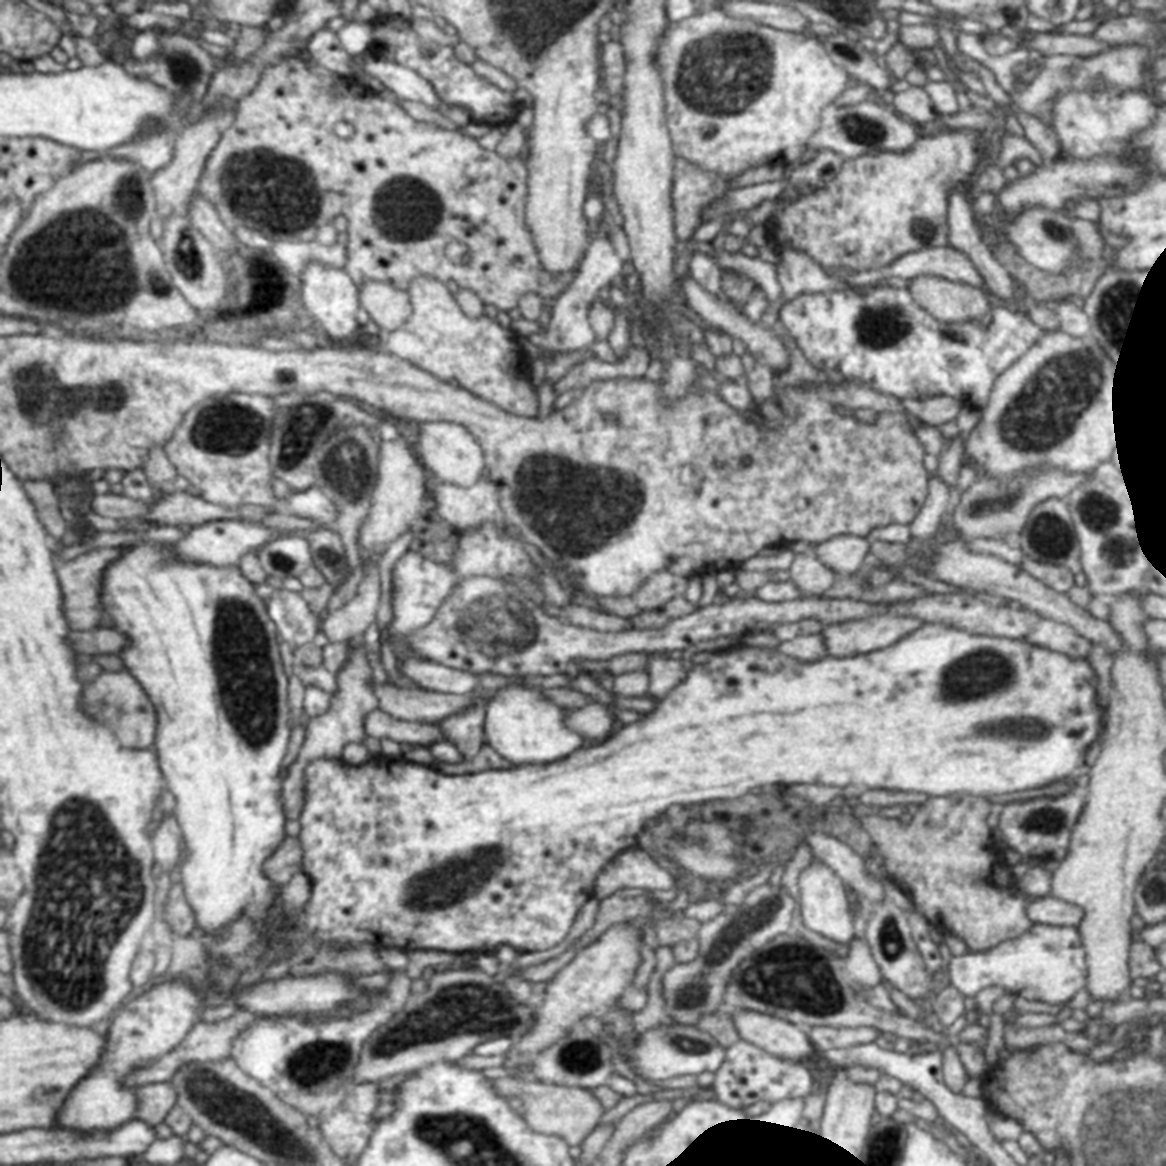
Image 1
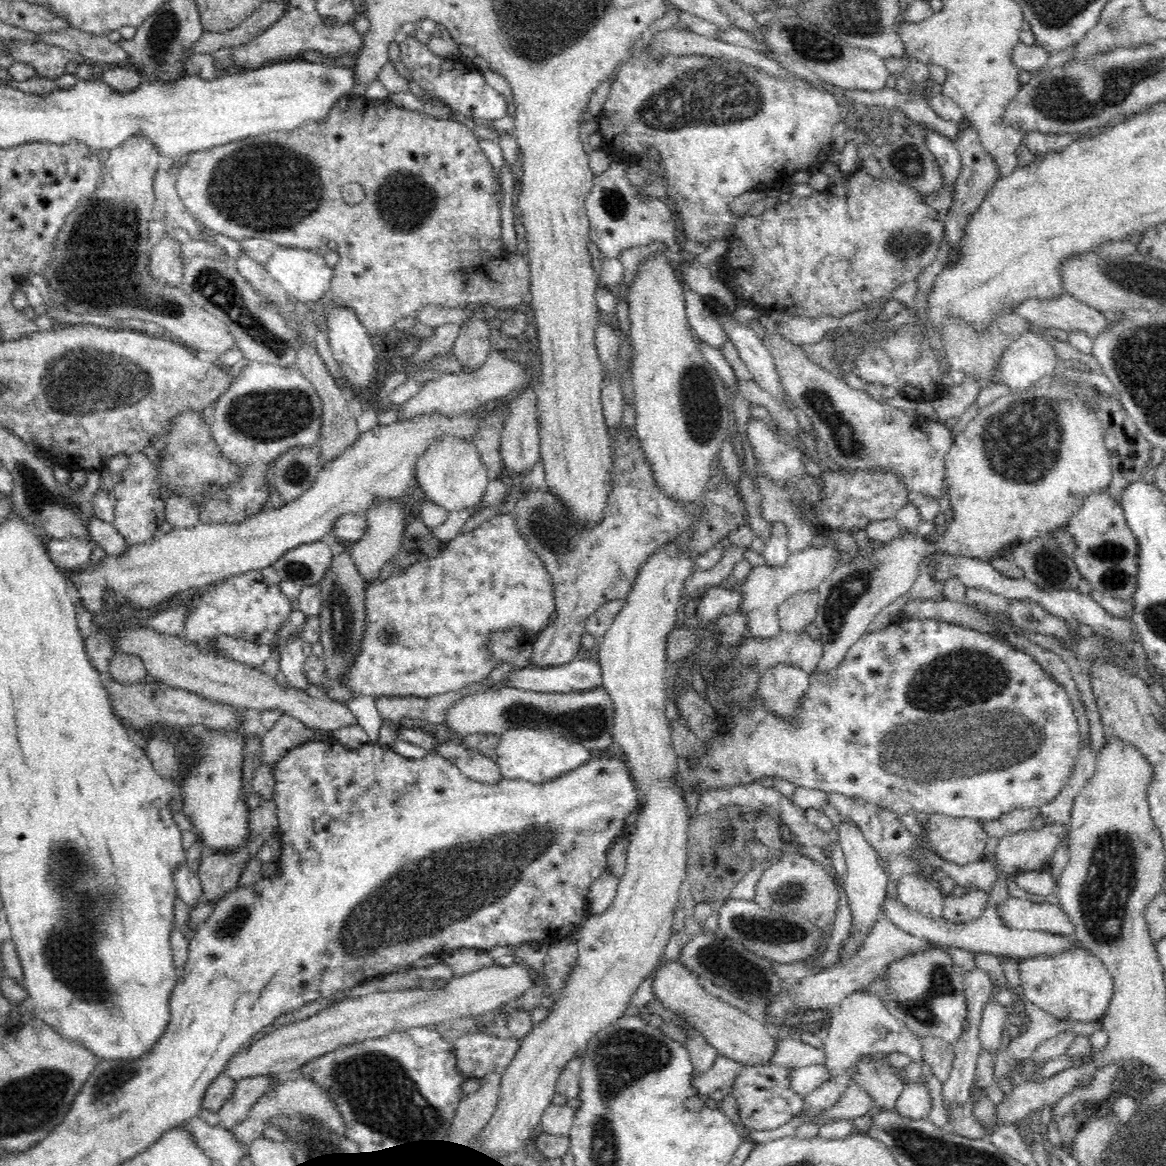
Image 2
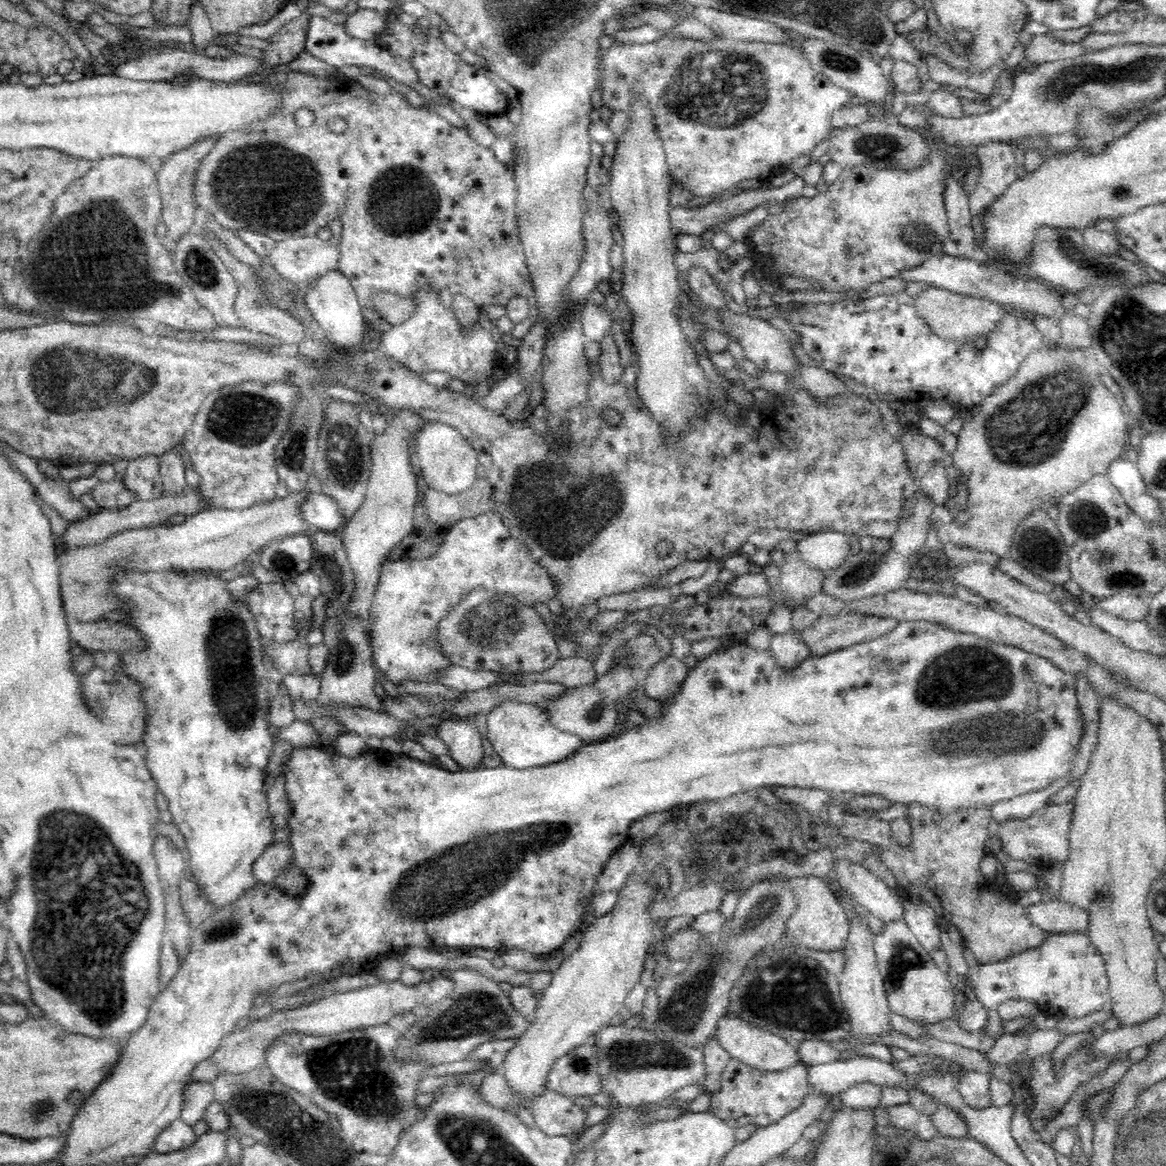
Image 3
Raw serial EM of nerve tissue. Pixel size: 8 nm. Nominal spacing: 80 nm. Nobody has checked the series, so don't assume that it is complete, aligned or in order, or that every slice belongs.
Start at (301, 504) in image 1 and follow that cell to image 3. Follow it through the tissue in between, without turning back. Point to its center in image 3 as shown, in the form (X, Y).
(320, 511)

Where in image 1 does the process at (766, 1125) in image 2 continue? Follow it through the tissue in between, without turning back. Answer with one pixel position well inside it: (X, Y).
(748, 1075)

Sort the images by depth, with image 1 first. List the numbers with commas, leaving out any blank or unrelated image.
1, 3, 2

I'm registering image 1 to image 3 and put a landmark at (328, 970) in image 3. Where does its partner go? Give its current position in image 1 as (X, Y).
(312, 973)

